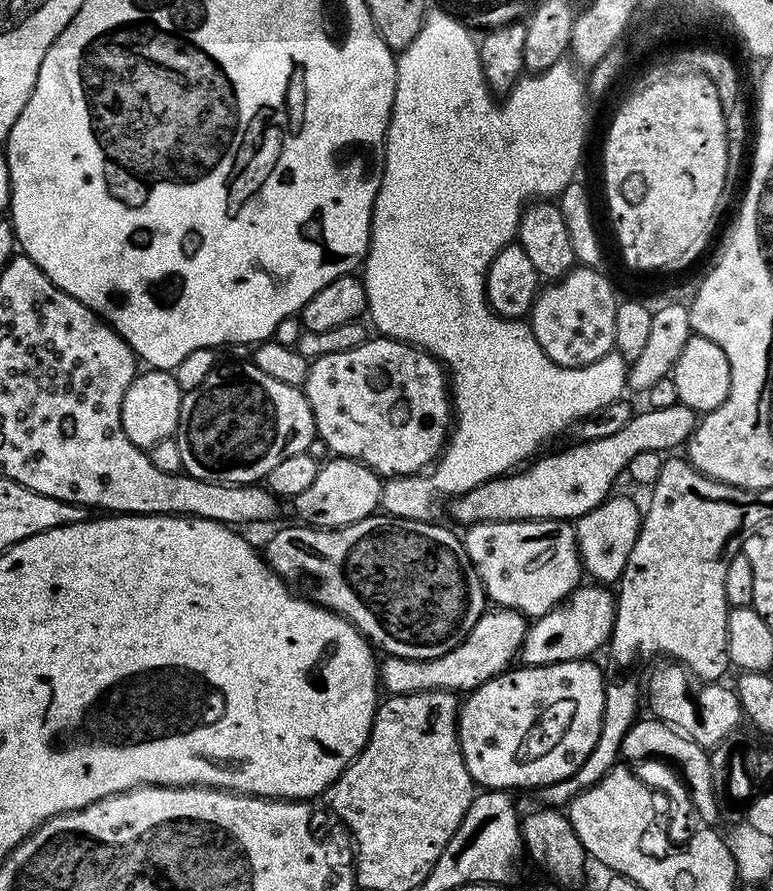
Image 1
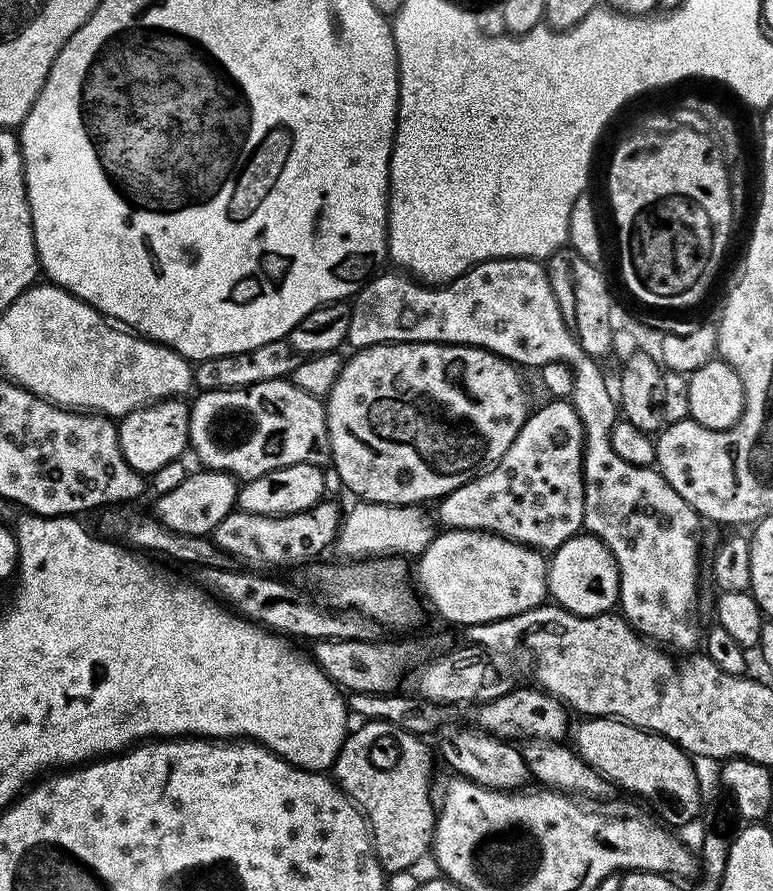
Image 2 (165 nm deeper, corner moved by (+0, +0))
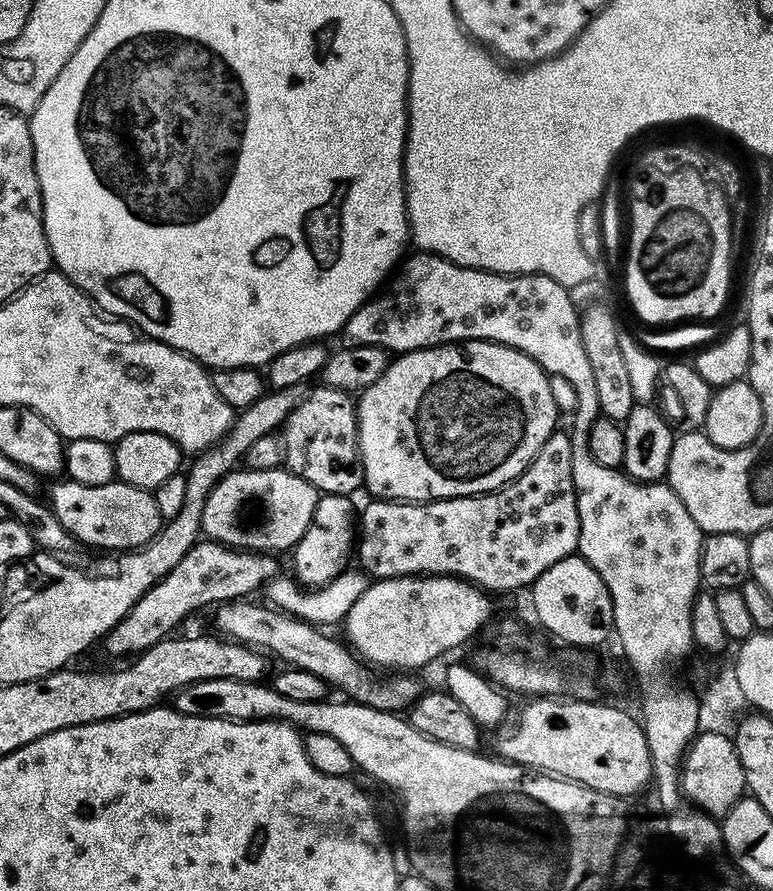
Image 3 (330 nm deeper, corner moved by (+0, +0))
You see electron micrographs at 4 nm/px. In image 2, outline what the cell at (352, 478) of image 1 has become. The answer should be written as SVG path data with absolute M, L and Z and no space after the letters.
M325 498L312 508L307 508L285 516L267 516L266 514L250 514L233 510L218 522L218 526L210 537L213 544L231 556L233 561L251 566L256 570L272 570L268 568L288 568L291 564L304 564L315 558L319 552L330 549L336 543L336 537L342 523L342 508L331 504Z

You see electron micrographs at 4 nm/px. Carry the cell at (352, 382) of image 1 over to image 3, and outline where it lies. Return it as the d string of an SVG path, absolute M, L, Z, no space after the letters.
M465 340L459 346L441 344L435 348L419 348L413 352L397 355L388 369L364 392L359 393L356 406L356 446L358 459L364 468L364 488L369 497L397 502L423 502L425 500L452 500L456 496L479 496L481 492L494 492L508 484L530 466L530 462L542 450L546 438L557 431L558 413L554 406L554 394L550 394L549 375L534 358L522 354L505 344L495 344L489 340Z

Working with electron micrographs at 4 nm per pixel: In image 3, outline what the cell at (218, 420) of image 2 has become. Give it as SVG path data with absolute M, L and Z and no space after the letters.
M313 387L302 403L291 412L282 425L284 464L295 476L301 476L325 496L352 496L364 488L364 468L358 459L356 446L356 406L353 397L342 390Z

